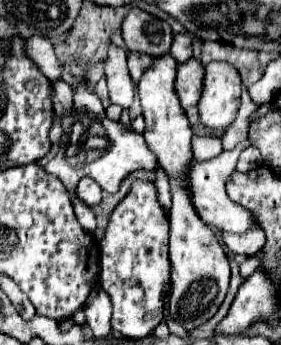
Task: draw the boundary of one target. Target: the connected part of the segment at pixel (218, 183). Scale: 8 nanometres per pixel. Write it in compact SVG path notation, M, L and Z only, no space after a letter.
M235 148L231 152L221 152L217 158L205 160L205 162L193 162L193 168L189 172L189 188L193 192L193 204L199 212L199 216L217 232L229 232L229 234L245 234L253 228L253 216L247 208L235 204L229 200L225 192L225 184L229 176L235 172L237 158L241 148Z

